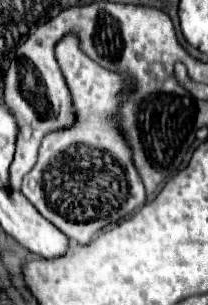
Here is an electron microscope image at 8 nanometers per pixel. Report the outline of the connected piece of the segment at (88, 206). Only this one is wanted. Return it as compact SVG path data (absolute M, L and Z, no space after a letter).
M71 34L65 36L55 50L57 62L71 90L77 122L69 130L45 136L39 148L39 160L33 170L25 174L21 192L39 214L63 234L79 244L89 244L93 234L101 228L141 208L145 204L145 188L133 166L127 142L119 136L119 130L113 128L113 120L109 120L119 104L117 92L123 90L125 82L119 74L109 72L87 58Z

